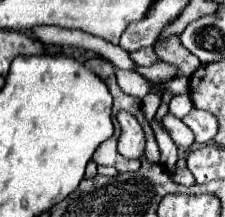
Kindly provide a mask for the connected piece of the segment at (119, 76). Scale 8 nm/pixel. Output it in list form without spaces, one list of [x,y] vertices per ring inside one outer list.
[[[116,70],[116,80],[118,80],[118,86],[126,92],[126,94],[134,96],[142,100],[149,92],[154,90],[154,86],[144,80],[138,72],[134,70]]]

